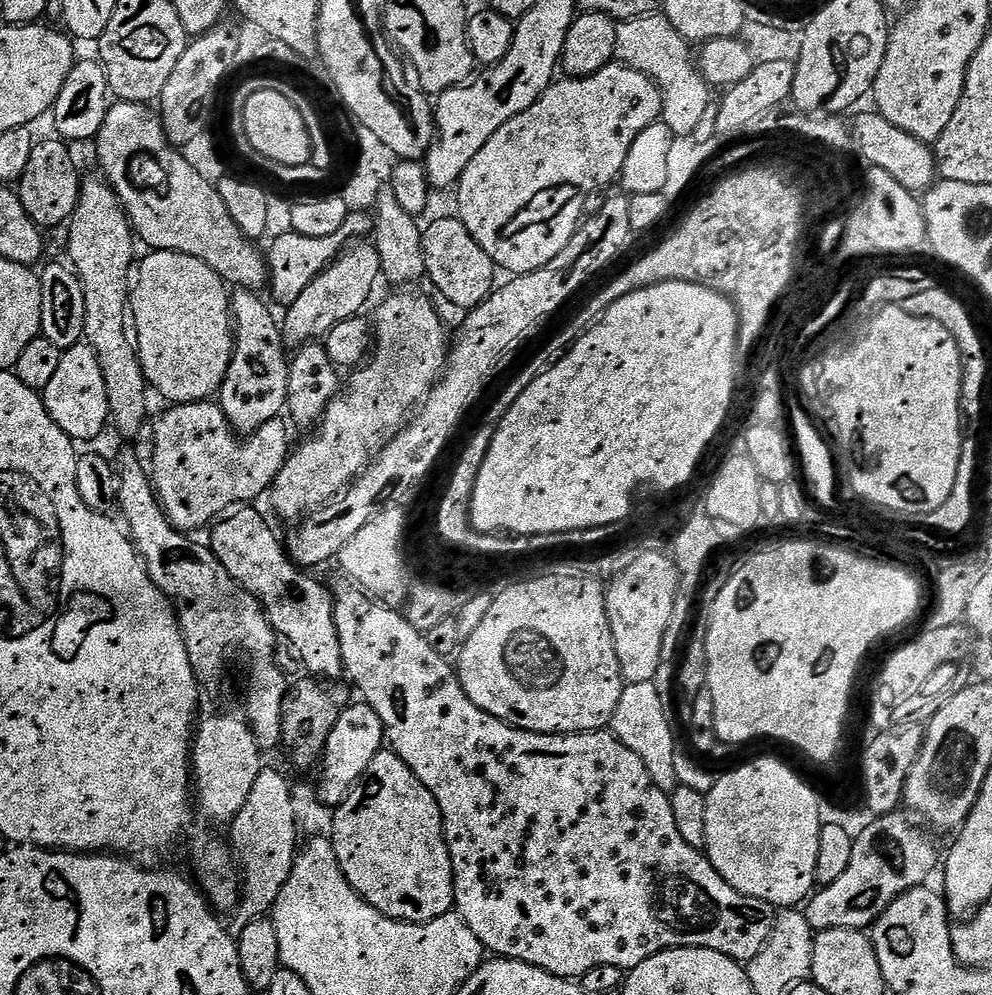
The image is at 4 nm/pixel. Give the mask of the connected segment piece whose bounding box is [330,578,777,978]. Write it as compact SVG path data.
M343 578L331 585L332 603L335 604L335 618L338 626L344 672L347 679L360 687L363 703L368 704L378 714L384 724L387 743L412 768L412 772L434 794L444 819L444 837L450 850L452 863L452 885L456 891L455 911L474 930L481 945L489 953L500 958L521 960L549 972L552 976L582 978L598 966L618 966L625 970L637 968L646 958L664 952L668 948L709 948L726 954L732 960L747 962L755 958L758 950L770 938L776 921L777 909L762 898L740 893L724 881L701 849L691 848L678 834L678 822L674 822L674 810L669 793L663 792L650 778L650 770L642 763L642 758L634 754L625 744L612 735L611 731L577 732L575 734L545 734L527 732L515 728L505 720L486 714L466 694L460 684L457 669L448 665L445 657L431 649L427 635L415 629L403 611L395 612L376 600L371 600L363 587L354 586L353 581Z

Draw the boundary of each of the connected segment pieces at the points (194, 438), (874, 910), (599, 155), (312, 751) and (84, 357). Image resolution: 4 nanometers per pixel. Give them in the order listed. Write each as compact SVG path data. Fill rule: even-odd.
M211 399L196 400L193 404L177 404L169 409L156 424L156 433L152 436L152 468L150 464L155 495L163 504L169 520L176 522L189 516L194 523L207 525L221 514L227 513L233 506L255 501L252 499L262 495L263 492L265 495L275 484L276 475L280 473L290 455L290 447L288 448L290 424L287 419L277 418L266 422L257 432L253 432L240 442L244 444L236 444L238 436L231 427L224 426L220 432L222 413L219 403Z
M897 810L889 816L875 817L869 828L855 833L846 870L832 884L813 891L807 901L806 915L812 929L816 932L835 928L871 929L890 902L912 888L921 887L935 868L937 871L935 842L922 829L908 828L907 814Z
M619 62L607 64L605 68L589 76L557 79L544 91L542 98L538 98L538 102L534 102L534 106L530 106L530 110L510 118L510 122L506 122L506 126L502 126L502 130L498 130L498 134L494 134L494 138L490 138L490 142L486 142L486 146L482 146L482 150L478 150L478 154L474 154L470 166L466 166L466 170L460 176L460 183L454 189L456 204L460 207L459 219L473 235L475 242L482 246L482 250L490 256L495 267L500 270L505 268L508 274L533 272L546 266L546 262L554 262L554 258L558 258L558 254L562 254L562 250L566 250L570 238L574 238L577 228L582 223L582 217L585 215L584 199L594 191L607 189L607 184L611 180L613 183L619 177L635 138L642 133L642 130L659 121L663 111L664 95L661 94L660 87L646 74Z
M304 676L289 689L282 706L283 747L288 748L291 760L300 768L313 768L321 761L334 723L337 722L345 707L351 703L351 687L343 681L326 681L313 676Z
M81 342L73 348L63 349L58 370L54 370L54 378L50 378L50 386L42 390L50 418L76 442L94 439L103 430L104 423L107 425L110 420L106 382L100 362L91 343Z

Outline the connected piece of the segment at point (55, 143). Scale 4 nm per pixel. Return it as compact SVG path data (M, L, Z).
M52 138L41 139L36 149L30 154L30 162L24 171L24 177L18 181L18 195L28 217L41 229L56 228L67 225L80 201L80 172L72 161L73 150L64 140Z

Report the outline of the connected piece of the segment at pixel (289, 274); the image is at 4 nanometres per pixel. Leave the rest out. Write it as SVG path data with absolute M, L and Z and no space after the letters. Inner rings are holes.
M349 211L346 222L334 234L330 234L326 238L310 238L306 234L298 234L291 230L285 230L280 237L272 244L272 249L266 252L266 272L270 277L272 275L272 296L281 306L293 304L298 298L298 294L302 294L302 290L306 290L306 286L310 286L310 282L314 282L314 278L320 275L333 260L341 255L340 240L352 240L364 238L370 232L370 216L364 212Z

